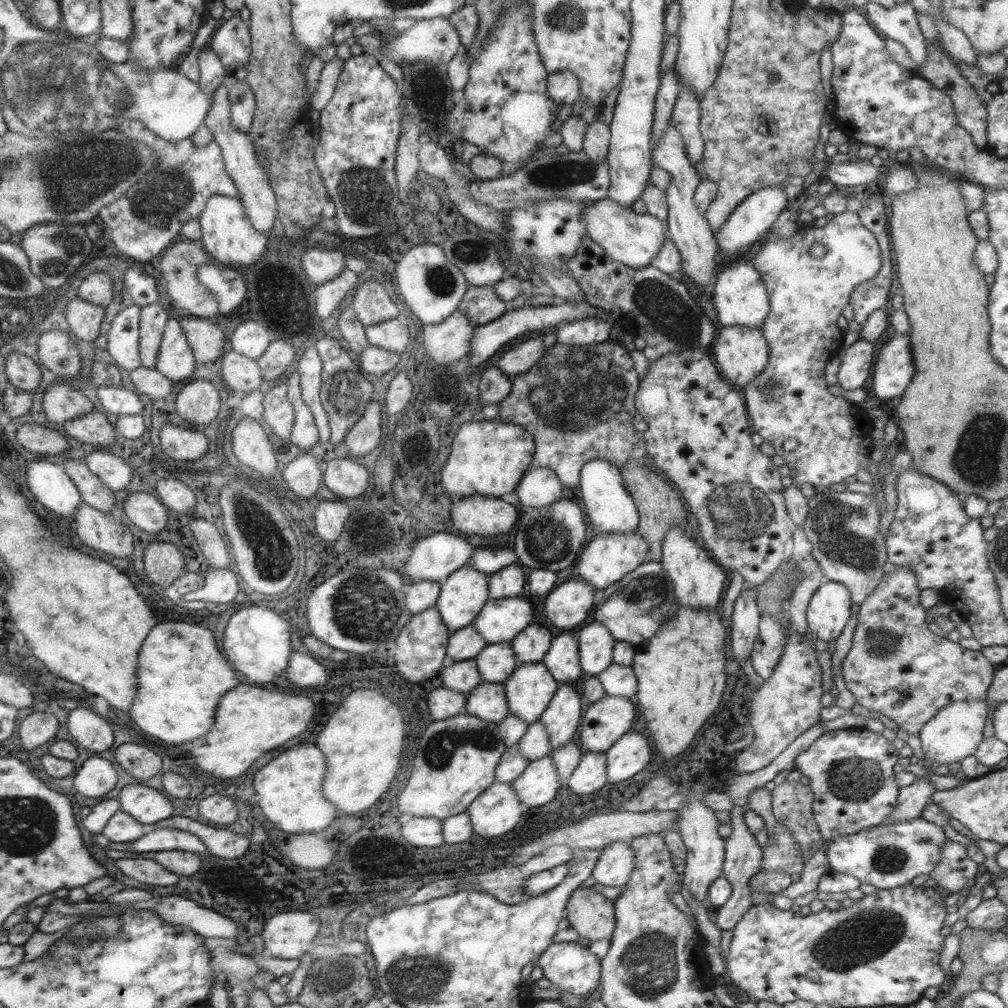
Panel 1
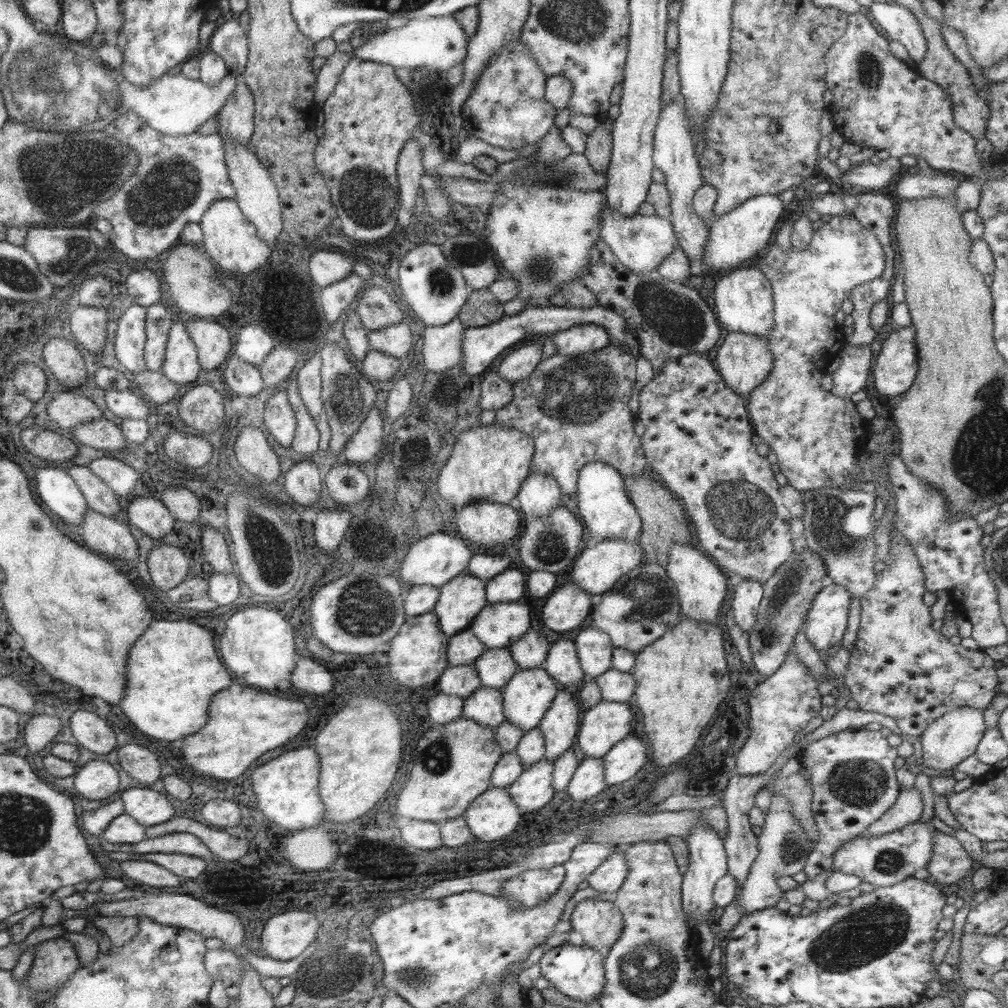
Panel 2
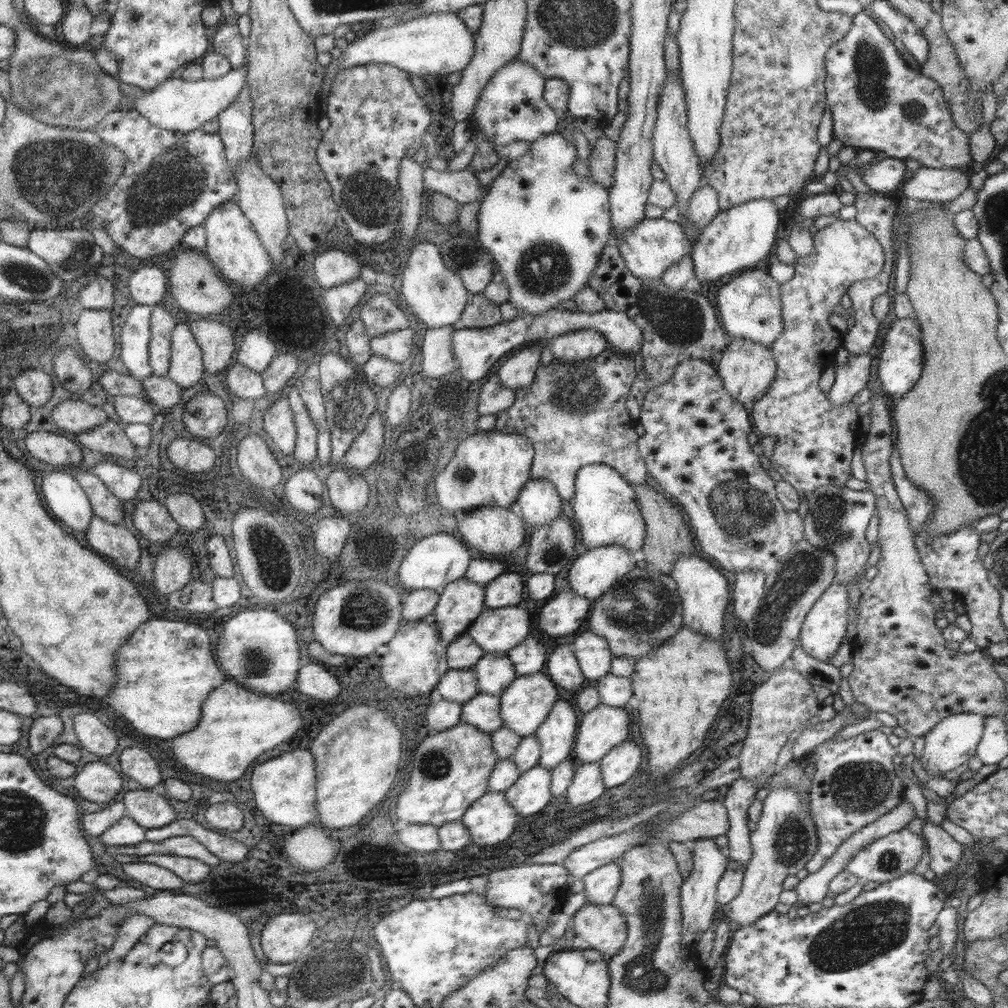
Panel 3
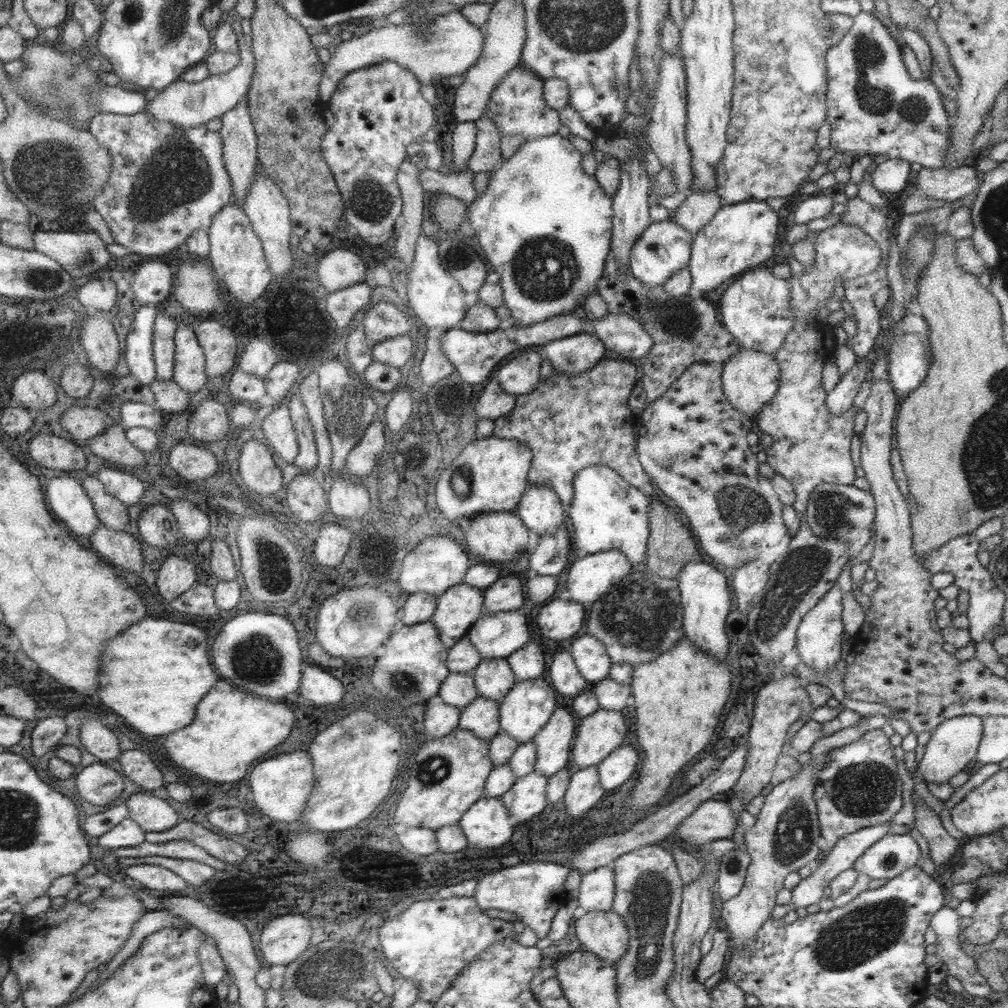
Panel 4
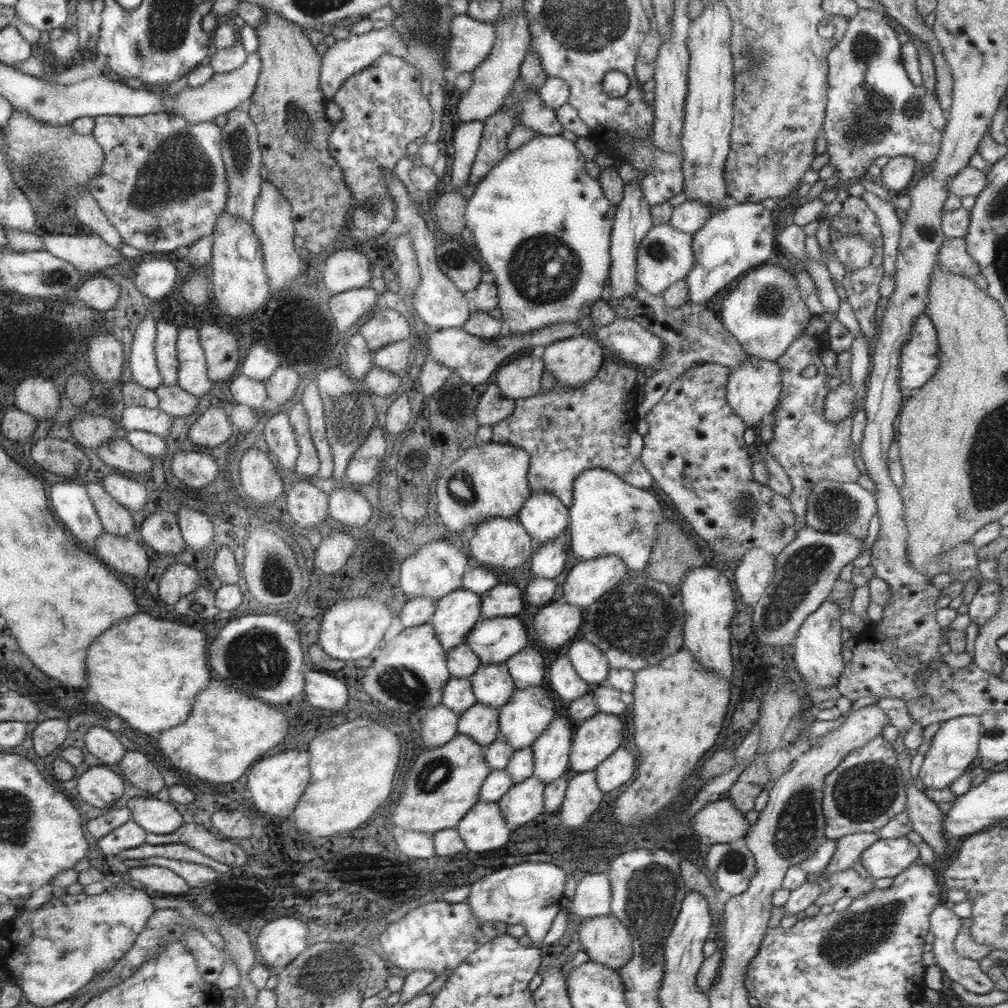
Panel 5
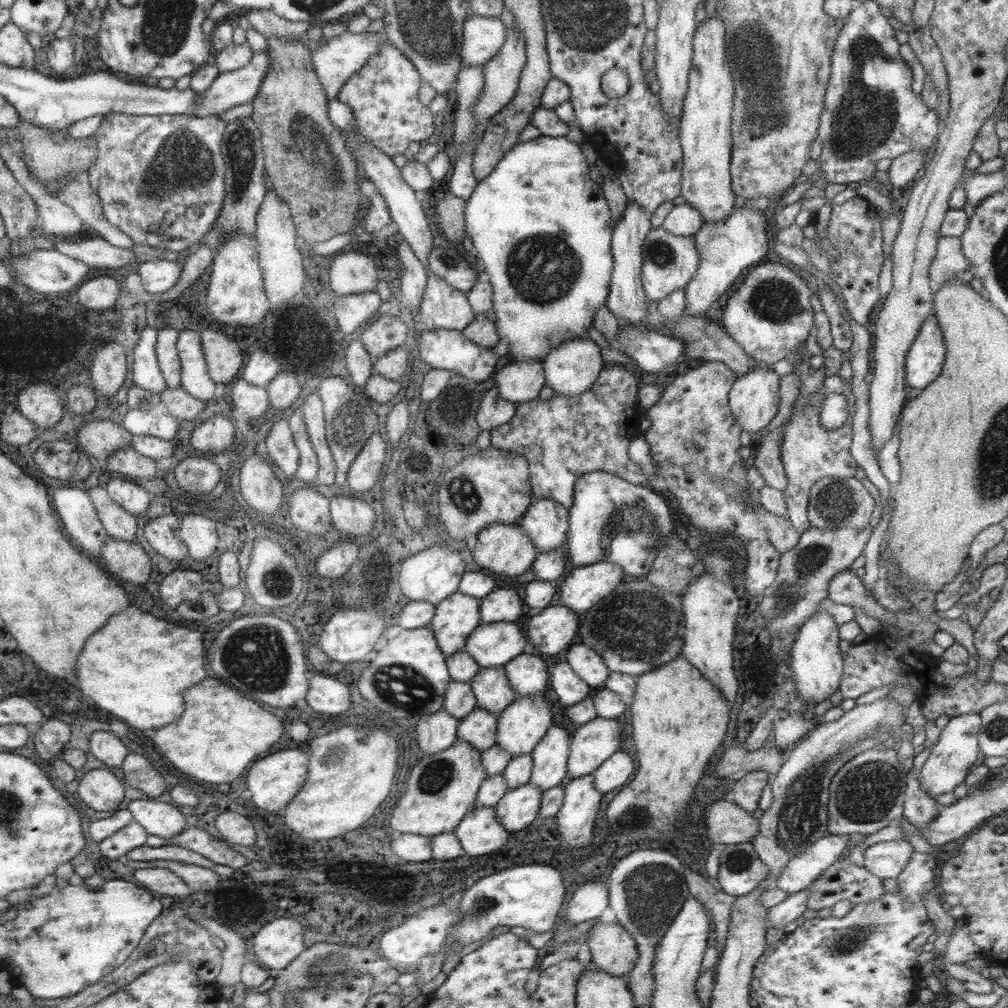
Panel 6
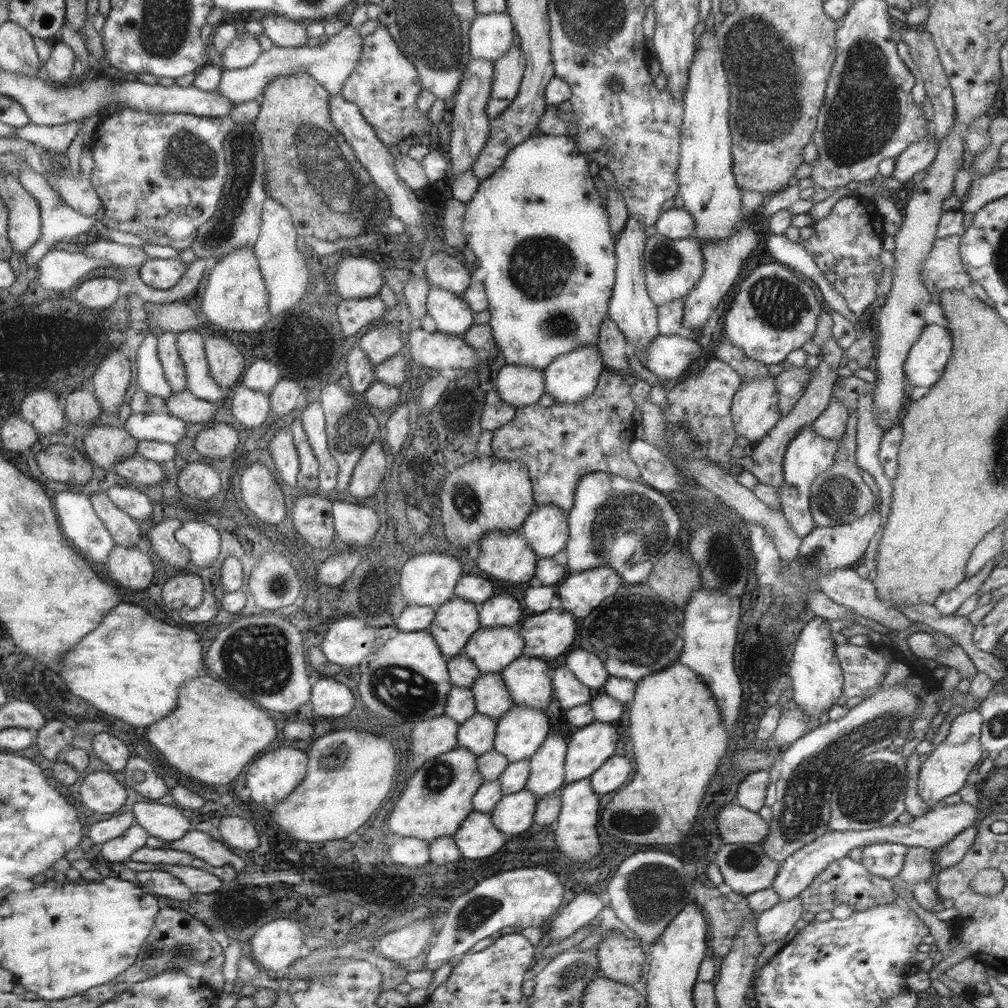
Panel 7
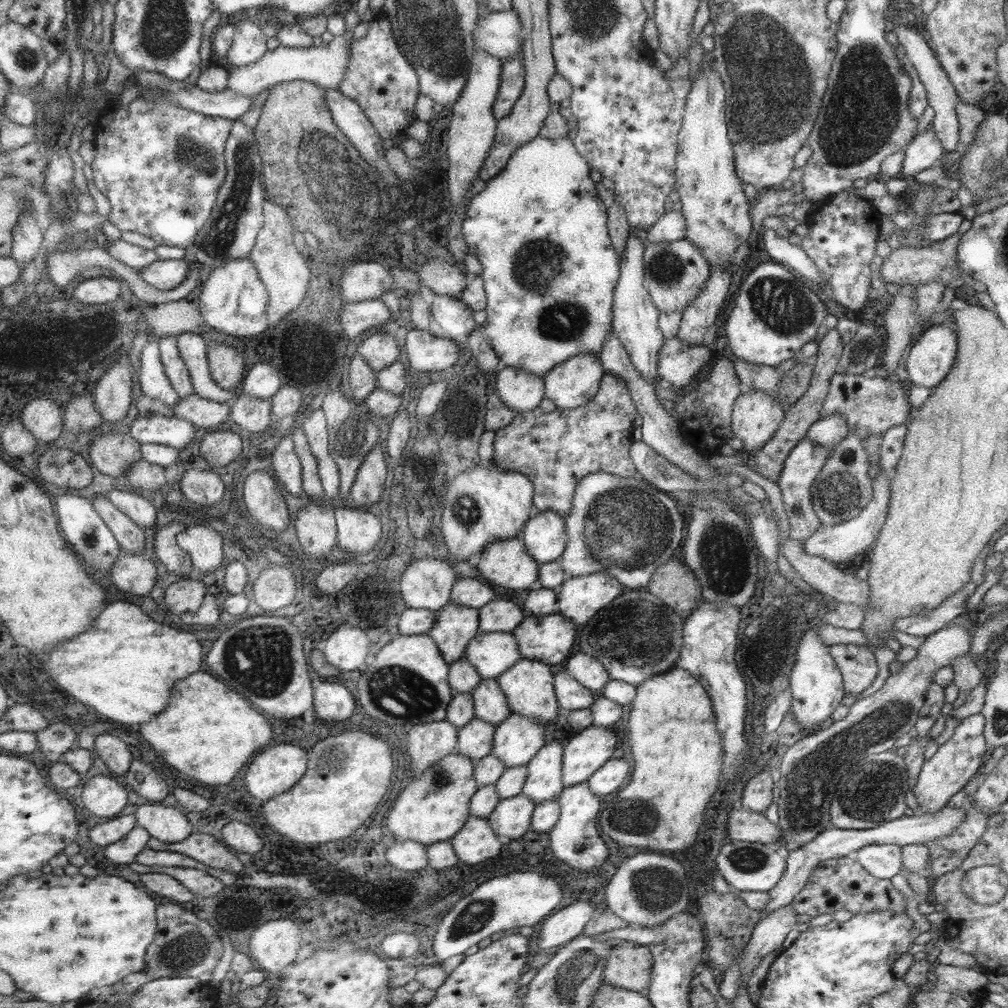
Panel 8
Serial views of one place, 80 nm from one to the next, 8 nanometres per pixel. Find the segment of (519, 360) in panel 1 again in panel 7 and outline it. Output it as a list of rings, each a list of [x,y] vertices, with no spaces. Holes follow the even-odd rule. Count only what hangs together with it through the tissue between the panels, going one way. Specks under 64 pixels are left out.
[[[505,364],[495,376],[495,390],[503,402],[515,408],[536,403],[544,393],[543,371],[527,365]]]

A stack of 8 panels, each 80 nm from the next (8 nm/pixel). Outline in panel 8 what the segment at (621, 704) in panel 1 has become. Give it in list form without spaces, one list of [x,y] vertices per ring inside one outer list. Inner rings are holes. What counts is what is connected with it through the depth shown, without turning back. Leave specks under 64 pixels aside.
[[[591,724],[589,728],[575,732],[563,747],[562,785],[586,782],[606,760],[616,755],[613,748],[615,734],[609,728]]]

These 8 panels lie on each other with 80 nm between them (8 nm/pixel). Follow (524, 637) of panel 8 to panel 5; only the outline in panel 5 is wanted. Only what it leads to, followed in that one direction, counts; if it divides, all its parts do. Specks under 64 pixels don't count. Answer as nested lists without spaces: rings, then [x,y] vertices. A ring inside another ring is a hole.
[[[563,600],[551,602],[543,606],[533,616],[533,628],[537,634],[537,642],[545,644],[549,650],[567,644],[581,628],[581,608],[571,606]]]

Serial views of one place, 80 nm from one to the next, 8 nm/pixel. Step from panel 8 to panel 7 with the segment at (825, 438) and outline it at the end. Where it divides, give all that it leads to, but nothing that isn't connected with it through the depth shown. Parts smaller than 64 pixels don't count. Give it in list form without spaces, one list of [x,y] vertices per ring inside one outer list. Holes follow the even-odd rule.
[[[831,396],[823,412],[812,422],[813,432],[823,438],[835,438],[846,431],[846,422],[851,416],[848,408]]]

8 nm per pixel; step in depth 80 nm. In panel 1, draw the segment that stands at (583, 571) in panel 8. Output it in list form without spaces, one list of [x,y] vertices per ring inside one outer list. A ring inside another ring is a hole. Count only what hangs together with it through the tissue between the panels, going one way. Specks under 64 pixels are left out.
[[[603,459],[585,462],[580,470],[577,492],[589,524],[598,534],[608,532],[635,531],[638,525],[638,512],[620,475],[620,469]]]

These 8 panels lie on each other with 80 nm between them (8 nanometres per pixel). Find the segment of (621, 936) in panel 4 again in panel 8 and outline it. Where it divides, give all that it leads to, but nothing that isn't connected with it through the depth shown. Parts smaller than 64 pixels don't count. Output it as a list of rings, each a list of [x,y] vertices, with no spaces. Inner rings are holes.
[[[613,941],[605,955],[604,982],[635,992],[647,988],[652,965],[649,949],[634,942]]]

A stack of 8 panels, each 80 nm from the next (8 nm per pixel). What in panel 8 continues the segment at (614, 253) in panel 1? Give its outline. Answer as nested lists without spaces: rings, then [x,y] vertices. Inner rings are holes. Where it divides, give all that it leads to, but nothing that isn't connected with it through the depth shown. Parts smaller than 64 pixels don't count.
[[[685,238],[668,243],[650,242],[643,251],[644,287],[661,313],[681,311],[699,294],[709,278],[710,266],[699,249]]]

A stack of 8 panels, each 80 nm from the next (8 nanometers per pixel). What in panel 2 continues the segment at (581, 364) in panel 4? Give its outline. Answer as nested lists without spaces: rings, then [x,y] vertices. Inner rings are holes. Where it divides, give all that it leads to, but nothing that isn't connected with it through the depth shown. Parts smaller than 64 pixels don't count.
[[[593,323],[570,326],[556,332],[551,338],[556,350],[566,357],[609,345],[609,335],[605,327]]]

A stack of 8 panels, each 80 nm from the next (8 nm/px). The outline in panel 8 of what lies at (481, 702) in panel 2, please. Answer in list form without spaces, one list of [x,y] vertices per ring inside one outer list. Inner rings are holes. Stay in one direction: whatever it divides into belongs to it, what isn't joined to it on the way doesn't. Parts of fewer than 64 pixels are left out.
[[[473,717],[458,728],[455,752],[471,760],[484,758],[491,753],[493,733],[493,725]]]

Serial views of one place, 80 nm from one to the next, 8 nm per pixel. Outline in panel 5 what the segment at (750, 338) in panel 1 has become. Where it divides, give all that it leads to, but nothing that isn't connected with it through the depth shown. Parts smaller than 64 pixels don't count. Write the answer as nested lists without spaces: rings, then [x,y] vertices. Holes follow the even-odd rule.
[[[753,355],[736,367],[730,369],[725,383],[725,398],[747,428],[757,429],[771,414],[781,394],[780,366],[775,361],[762,359]]]

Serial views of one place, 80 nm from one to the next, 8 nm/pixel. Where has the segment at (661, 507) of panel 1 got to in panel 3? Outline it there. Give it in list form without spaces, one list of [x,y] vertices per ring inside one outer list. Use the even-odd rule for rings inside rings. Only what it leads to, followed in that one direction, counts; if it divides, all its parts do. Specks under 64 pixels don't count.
[[[633,483],[630,487],[644,520],[645,536],[640,548],[645,556],[644,560],[659,572],[669,576],[679,555],[695,554],[689,525],[685,523],[681,511],[677,509],[677,502],[664,498],[652,487],[644,488],[642,484]]]

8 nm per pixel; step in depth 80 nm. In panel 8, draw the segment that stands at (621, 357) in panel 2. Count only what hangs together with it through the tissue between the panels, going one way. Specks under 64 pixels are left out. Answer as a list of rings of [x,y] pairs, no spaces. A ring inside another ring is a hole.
[[[605,373],[600,378],[597,392],[584,405],[568,409],[555,407],[552,412],[542,412],[538,406],[533,410],[516,411],[508,426],[494,432],[491,462],[503,470],[524,474],[531,481],[532,503],[537,512],[549,509],[565,517],[572,505],[575,485],[586,474],[601,471],[623,478],[637,476],[630,457],[633,418],[636,414],[638,412],[630,399],[628,388],[615,376]]]

